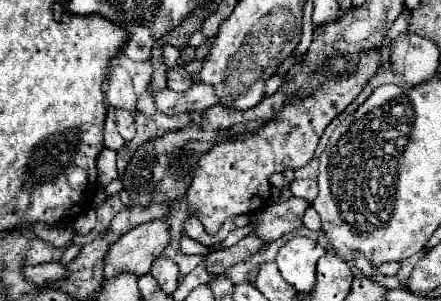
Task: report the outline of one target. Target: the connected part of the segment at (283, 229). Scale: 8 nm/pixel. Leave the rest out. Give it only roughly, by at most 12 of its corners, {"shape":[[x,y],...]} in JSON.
{"shape":[[273,202],[253,220],[265,244],[297,230],[309,202]]}

